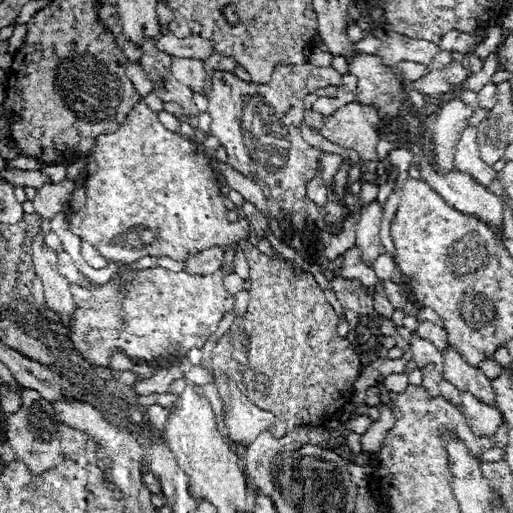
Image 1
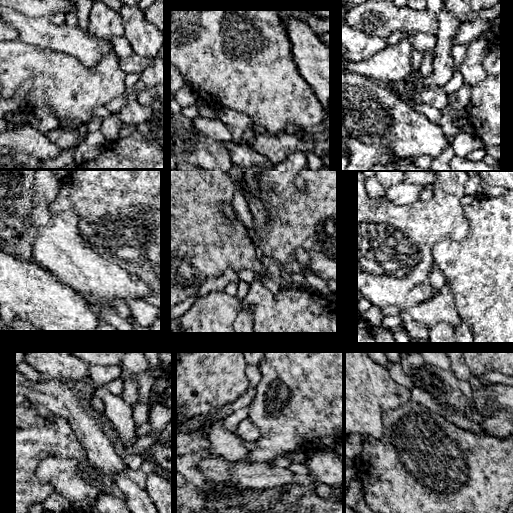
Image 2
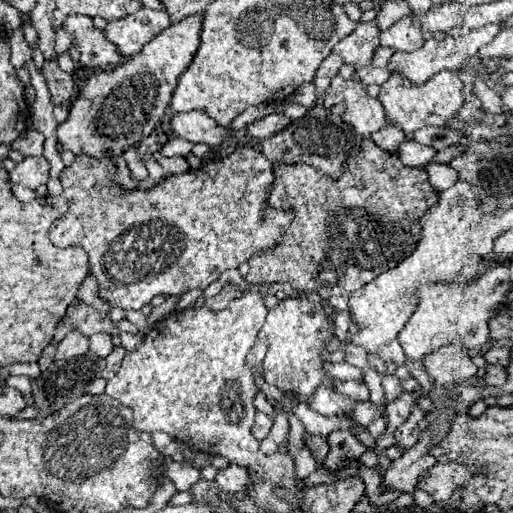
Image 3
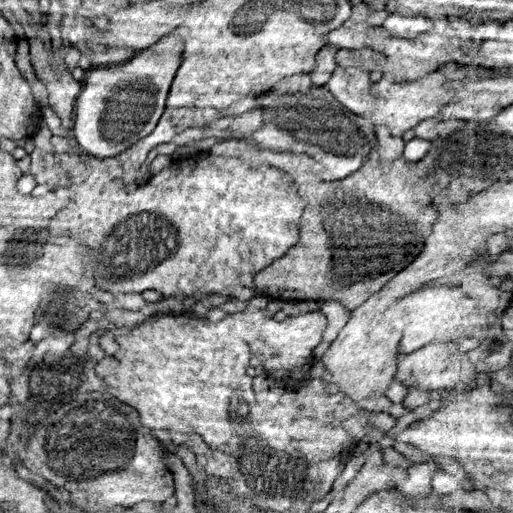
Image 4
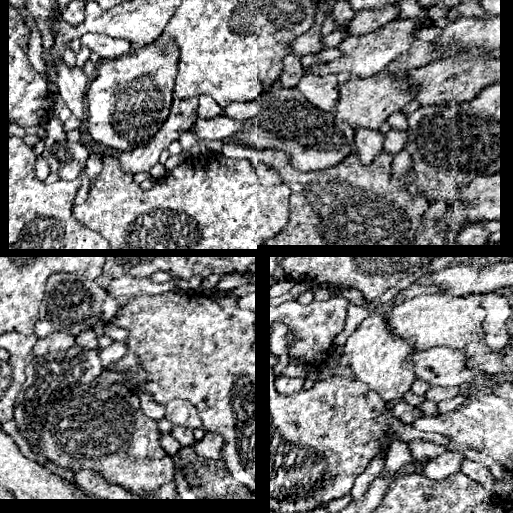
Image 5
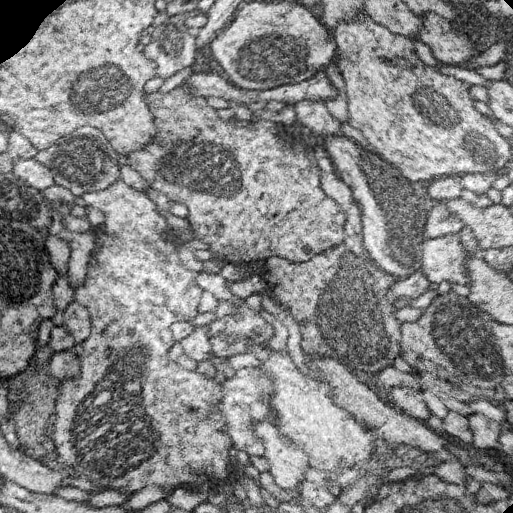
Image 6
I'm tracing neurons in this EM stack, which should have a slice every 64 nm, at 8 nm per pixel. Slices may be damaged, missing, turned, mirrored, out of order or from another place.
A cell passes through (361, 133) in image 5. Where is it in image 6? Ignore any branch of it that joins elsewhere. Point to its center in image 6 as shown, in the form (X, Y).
(413, 286)

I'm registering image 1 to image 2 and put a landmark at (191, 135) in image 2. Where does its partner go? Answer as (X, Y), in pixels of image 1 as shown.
(374, 314)

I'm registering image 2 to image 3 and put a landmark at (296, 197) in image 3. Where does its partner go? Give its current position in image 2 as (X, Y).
(203, 178)

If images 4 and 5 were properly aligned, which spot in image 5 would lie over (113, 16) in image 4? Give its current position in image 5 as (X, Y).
(119, 8)

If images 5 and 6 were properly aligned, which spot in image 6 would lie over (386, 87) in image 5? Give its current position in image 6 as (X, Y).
(474, 264)

